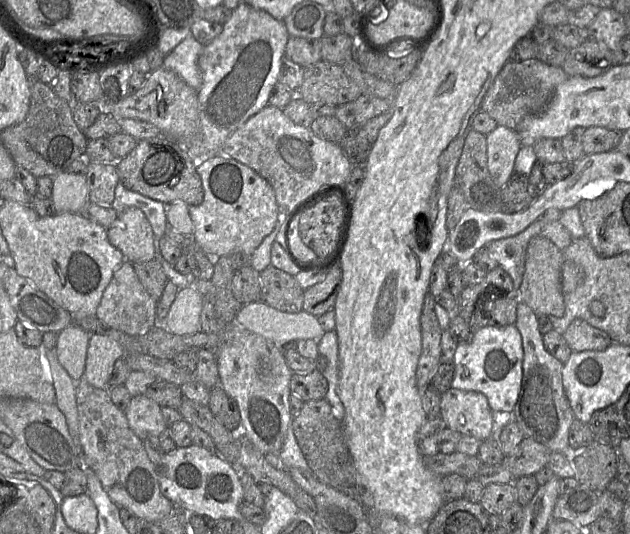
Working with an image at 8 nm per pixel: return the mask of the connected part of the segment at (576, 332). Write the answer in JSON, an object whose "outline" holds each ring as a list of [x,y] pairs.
{"outline":[[[581,319],[572,321],[562,337],[571,352],[603,351],[611,343],[606,333],[592,327]]]}

